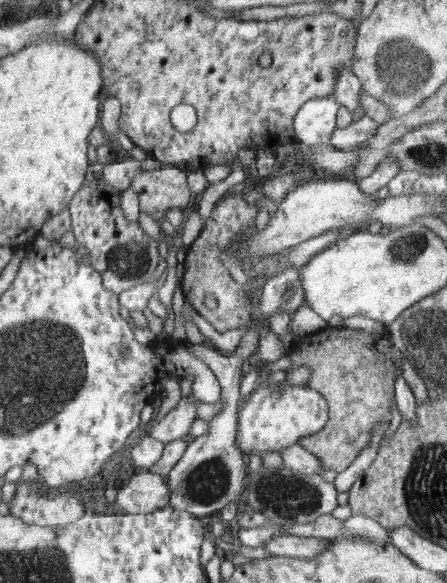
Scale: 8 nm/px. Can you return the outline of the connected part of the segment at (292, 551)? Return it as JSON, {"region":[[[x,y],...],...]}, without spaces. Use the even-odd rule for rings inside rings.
{"region":[[[285,534],[274,537],[272,541],[264,543],[272,555],[293,558],[312,558],[324,553],[330,545],[330,538],[304,537],[294,534]]]}

